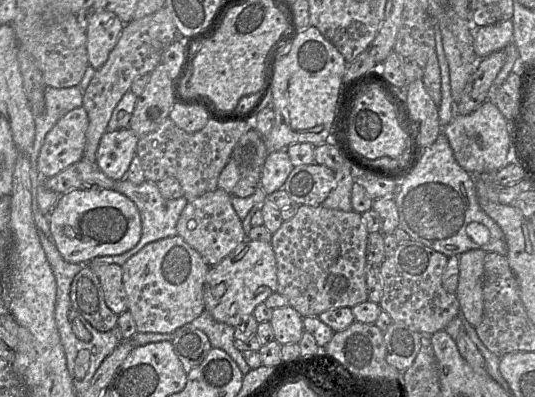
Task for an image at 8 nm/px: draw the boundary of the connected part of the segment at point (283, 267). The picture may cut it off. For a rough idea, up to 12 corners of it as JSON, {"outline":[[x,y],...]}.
{"outline":[[298,206],[272,234],[302,317],[368,300],[360,213]]}

